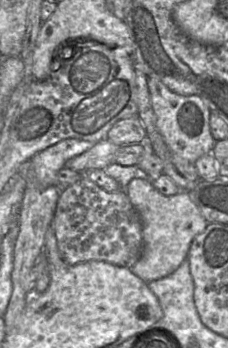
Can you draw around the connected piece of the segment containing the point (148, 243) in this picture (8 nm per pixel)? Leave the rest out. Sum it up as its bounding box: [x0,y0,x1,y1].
[125,178,208,283]

